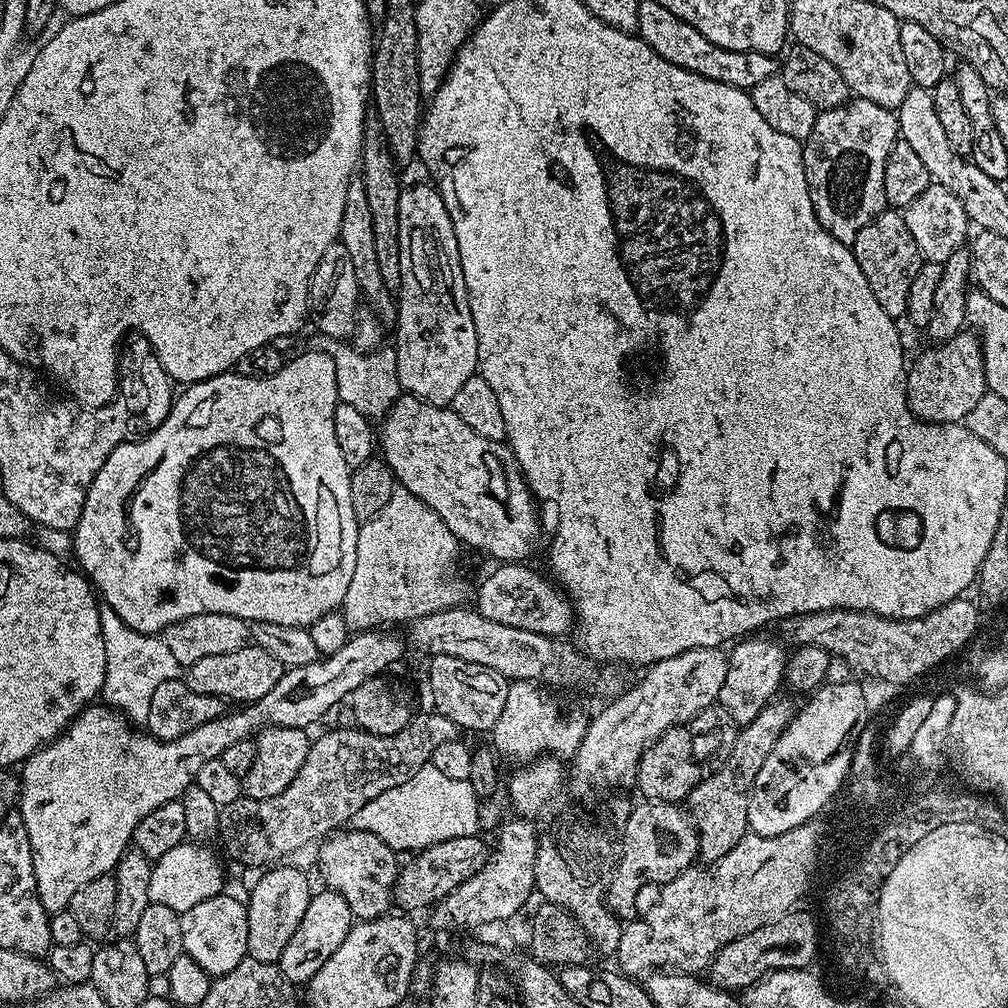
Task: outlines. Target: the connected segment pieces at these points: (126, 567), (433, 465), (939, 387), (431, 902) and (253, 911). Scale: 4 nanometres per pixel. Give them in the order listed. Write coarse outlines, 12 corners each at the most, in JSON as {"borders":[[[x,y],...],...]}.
{"borders":[[[332,357],[187,385],[72,552],[126,626],[311,629],[361,521]],[[404,394],[397,485],[461,545],[524,562],[538,504],[507,443]],[[961,330],[908,368],[908,408],[961,423],[988,391],[980,337]],[[479,835],[420,849],[396,873],[395,907],[431,909],[486,866]],[[293,864],[263,871],[248,956],[277,963],[313,894]]]}

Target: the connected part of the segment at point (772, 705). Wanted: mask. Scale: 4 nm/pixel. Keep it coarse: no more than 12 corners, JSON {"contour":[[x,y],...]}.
{"contour":[[773,698],[688,795],[701,861],[747,836],[762,762],[796,716]]}

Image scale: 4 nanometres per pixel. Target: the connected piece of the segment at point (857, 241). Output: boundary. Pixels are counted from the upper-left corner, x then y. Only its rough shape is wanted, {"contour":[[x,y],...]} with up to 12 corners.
{"contour":[[880,212],[850,247],[878,306],[905,315],[922,257],[903,215]]}

